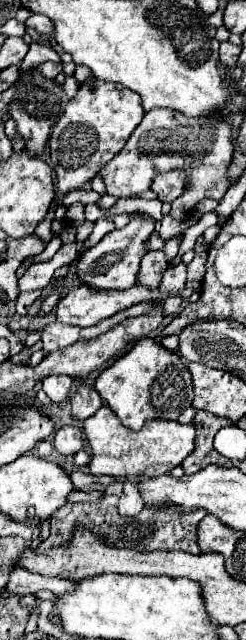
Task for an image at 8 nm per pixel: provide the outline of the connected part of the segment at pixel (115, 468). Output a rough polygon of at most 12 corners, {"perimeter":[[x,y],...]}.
{"perimeter":[[105,404],[85,420],[95,476],[169,474],[195,426],[147,420],[139,432]]}

